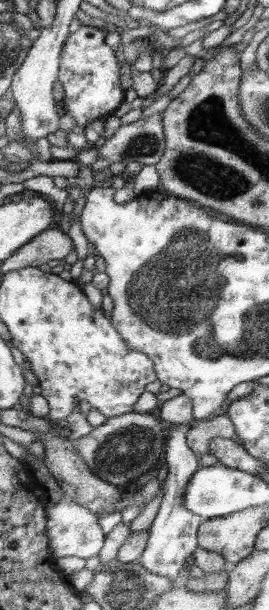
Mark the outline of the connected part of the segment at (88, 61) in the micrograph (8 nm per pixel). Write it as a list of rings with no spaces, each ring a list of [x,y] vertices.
[[[81,25],[78,31],[69,33],[61,52],[57,80],[60,80],[64,88],[65,112],[76,124],[76,127],[68,131],[68,144],[78,152],[93,146],[84,135],[85,127],[96,120],[102,120],[103,117],[112,116],[124,102],[118,60],[114,56],[114,50],[104,42],[104,36],[106,36],[104,28]]]

